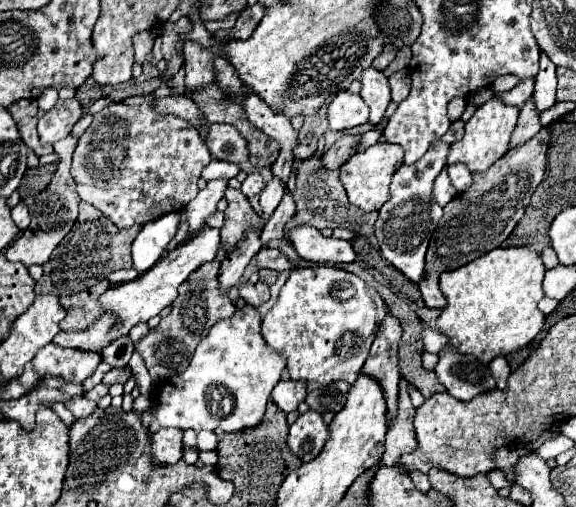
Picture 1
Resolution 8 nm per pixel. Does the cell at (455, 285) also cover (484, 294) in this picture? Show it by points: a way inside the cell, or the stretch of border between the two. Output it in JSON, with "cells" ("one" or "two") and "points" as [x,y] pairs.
{"cells":"one","points":[[458,287],[463,294]]}

